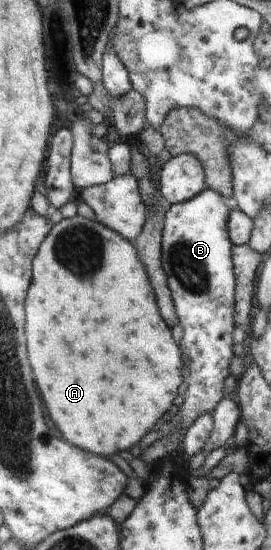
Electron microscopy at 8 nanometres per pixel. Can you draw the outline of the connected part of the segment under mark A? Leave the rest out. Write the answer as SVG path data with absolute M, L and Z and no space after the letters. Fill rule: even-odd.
M78 214L73 218L64 218L54 226L52 233L42 244L35 259L34 273L33 286L29 289L29 298L27 299L30 359L34 363L34 371L38 375L38 385L42 389L42 393L44 393L44 399L48 403L50 415L54 417L58 427L62 429L64 437L70 443L74 443L74 445L78 445L78 447L82 447L86 451L92 451L92 453L102 455L102 457L108 457L108 455L118 453L122 449L130 449L126 445L138 443L154 427L154 421L172 405L172 401L178 395L178 387L182 383L180 347L174 343L168 325L158 317L158 305L156 305L156 299L154 299L154 291L152 291L150 279L144 273L144 267L142 267L142 263L138 259L137 248L132 246L125 236L121 236L96 219L88 219ZM128 309L132 309L130 317L134 315L136 323L130 329L120 329L120 325L126 325L126 311Z

